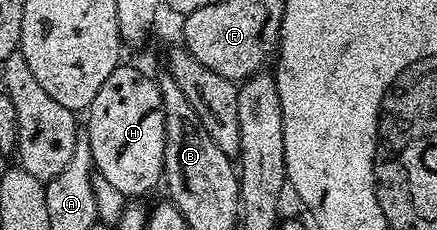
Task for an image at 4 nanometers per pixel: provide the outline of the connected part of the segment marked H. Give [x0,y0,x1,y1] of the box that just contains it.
[84,65,164,197]

